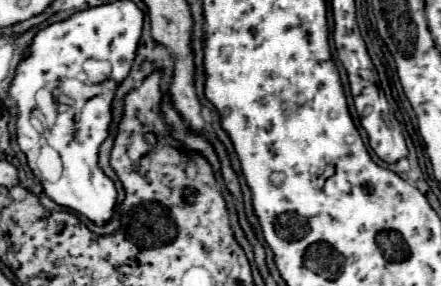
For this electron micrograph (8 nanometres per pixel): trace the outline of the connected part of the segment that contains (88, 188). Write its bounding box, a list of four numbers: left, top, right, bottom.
[40,88,116,224]

